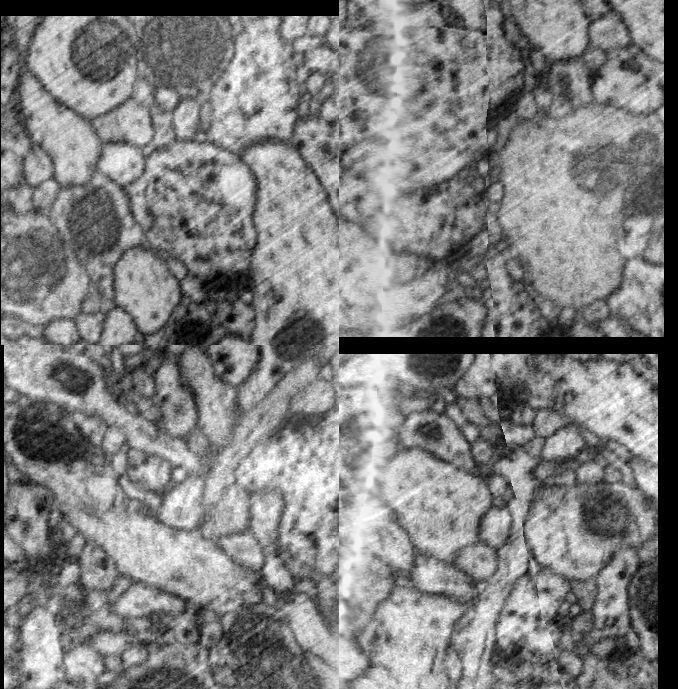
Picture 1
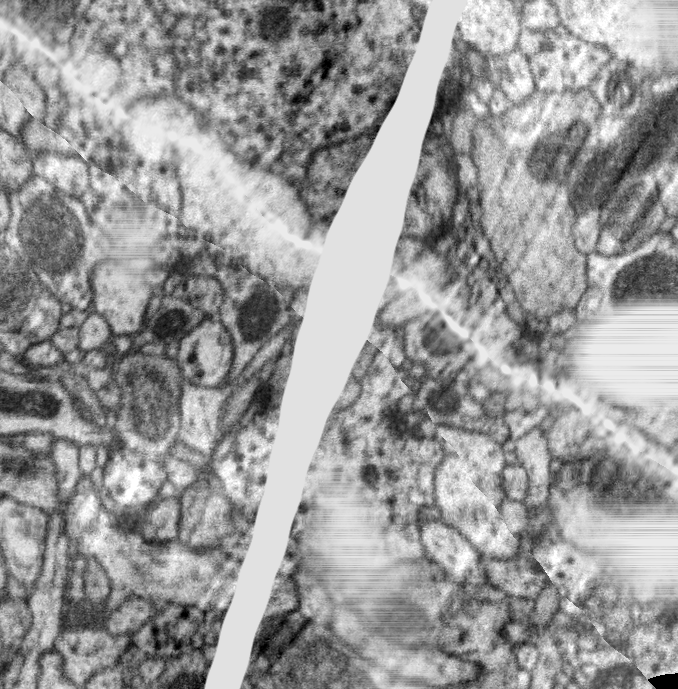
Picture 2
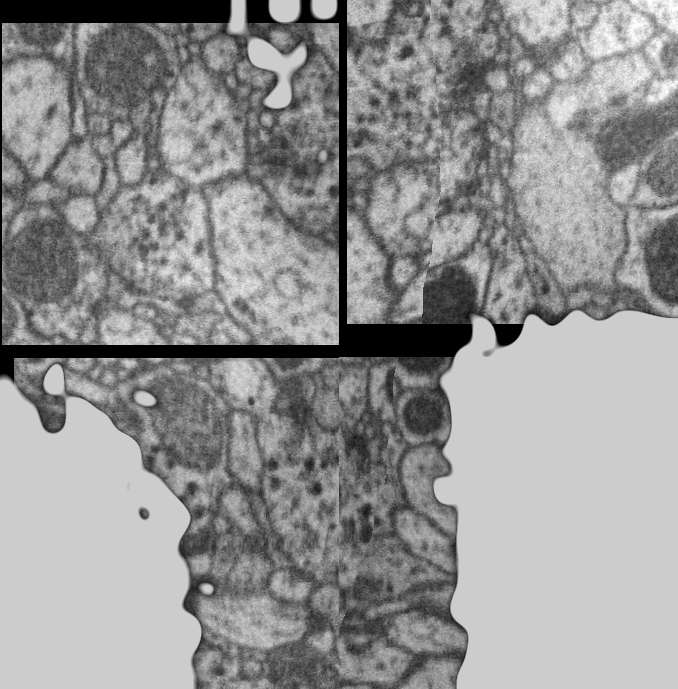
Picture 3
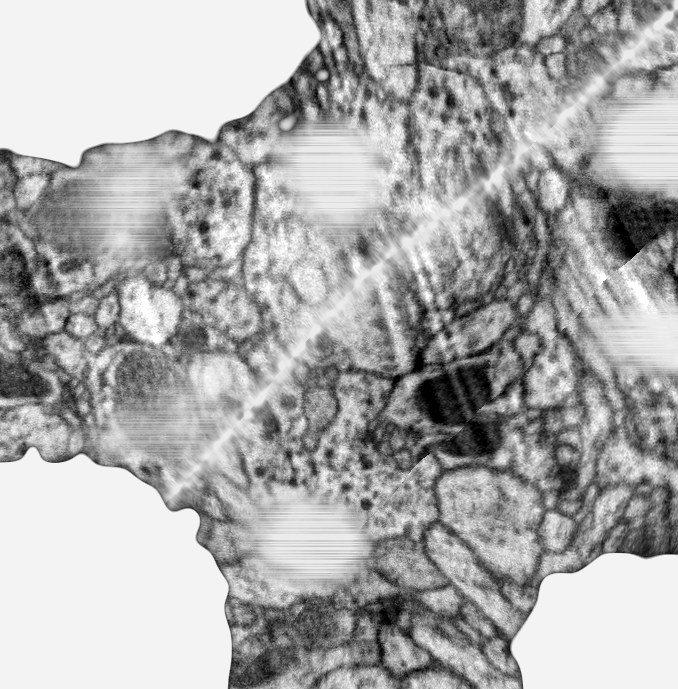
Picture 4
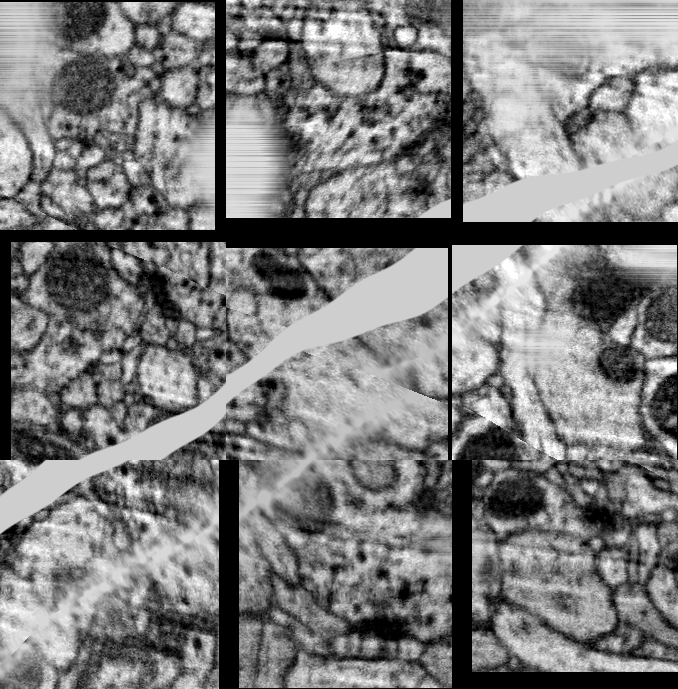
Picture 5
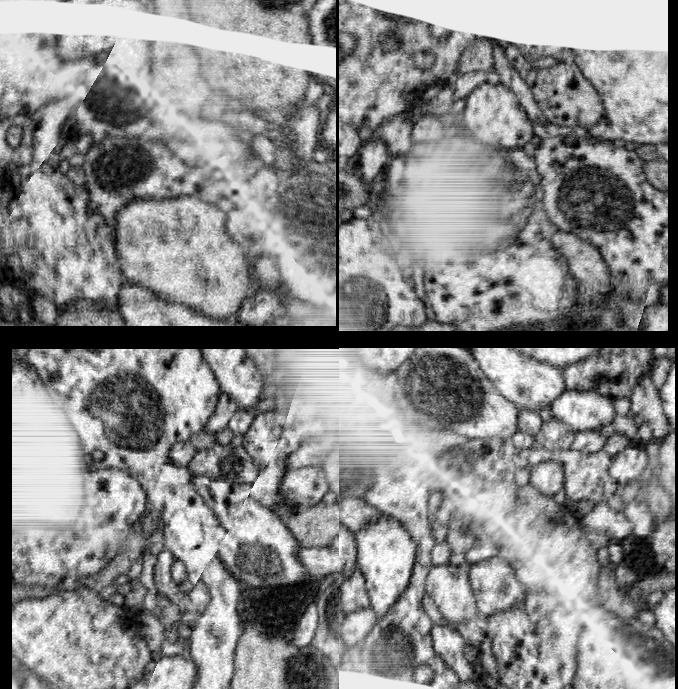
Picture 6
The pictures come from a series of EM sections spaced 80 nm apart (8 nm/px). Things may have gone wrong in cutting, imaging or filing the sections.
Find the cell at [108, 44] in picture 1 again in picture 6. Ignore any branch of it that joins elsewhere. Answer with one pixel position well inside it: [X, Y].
[385, 553]

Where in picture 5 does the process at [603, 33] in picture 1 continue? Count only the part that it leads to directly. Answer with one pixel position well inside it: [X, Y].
[616, 96]

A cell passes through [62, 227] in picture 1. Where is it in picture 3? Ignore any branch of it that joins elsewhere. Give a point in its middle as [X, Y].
[59, 279]

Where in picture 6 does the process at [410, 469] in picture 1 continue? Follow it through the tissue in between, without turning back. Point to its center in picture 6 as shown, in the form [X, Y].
[179, 246]

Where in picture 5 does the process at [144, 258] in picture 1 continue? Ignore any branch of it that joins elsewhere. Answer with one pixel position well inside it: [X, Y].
[168, 378]

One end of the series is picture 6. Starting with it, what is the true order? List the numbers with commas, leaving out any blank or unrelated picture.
6, 5, 4, 3, 2, 1

